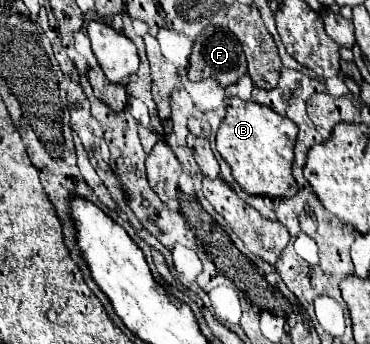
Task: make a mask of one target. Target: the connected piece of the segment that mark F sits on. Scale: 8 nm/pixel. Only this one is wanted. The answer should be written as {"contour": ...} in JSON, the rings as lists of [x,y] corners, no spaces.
{"contour":[[[215,28],[195,40],[193,54],[189,58],[189,80],[197,82],[213,76],[221,86],[229,86],[245,72],[247,62],[241,44],[227,28]]]}

